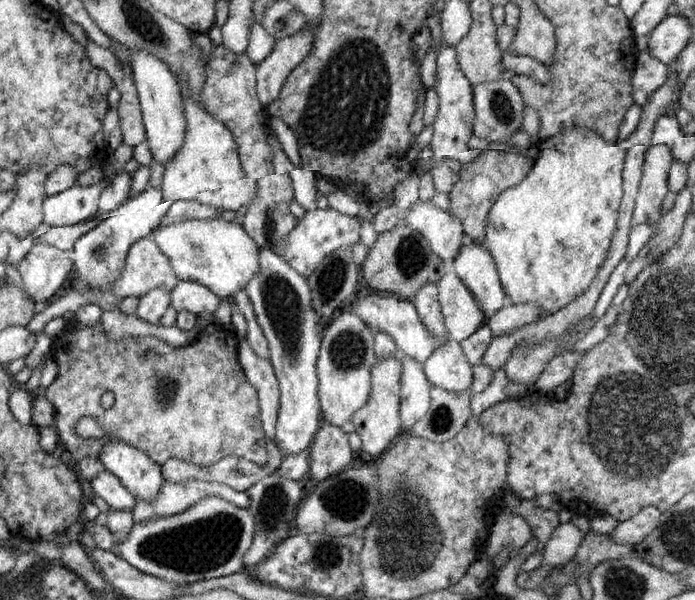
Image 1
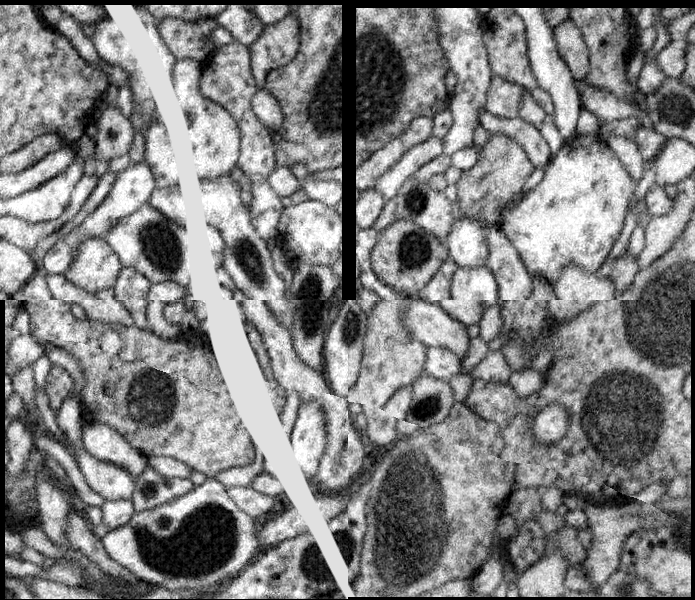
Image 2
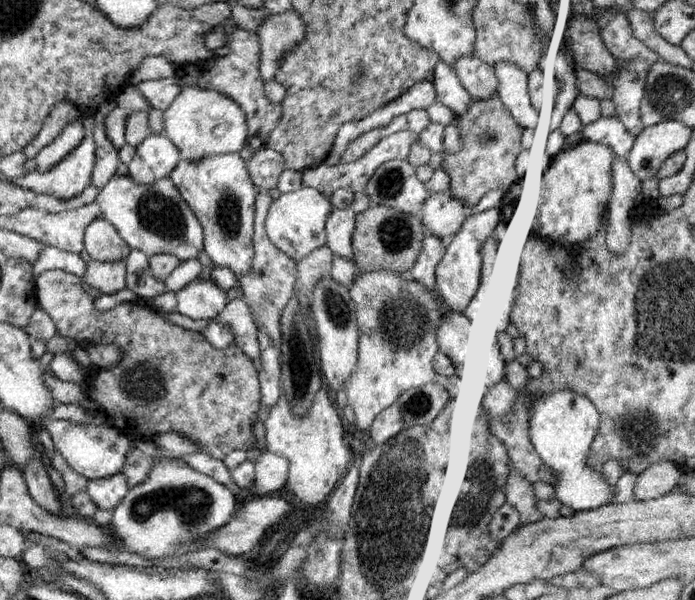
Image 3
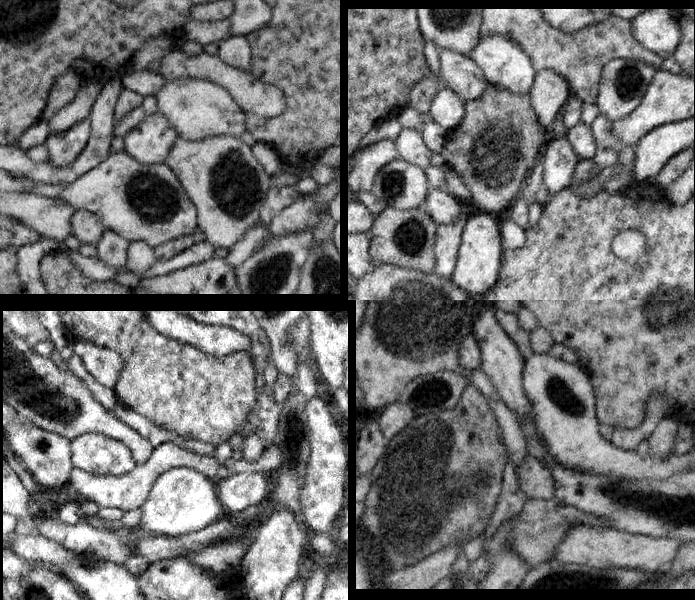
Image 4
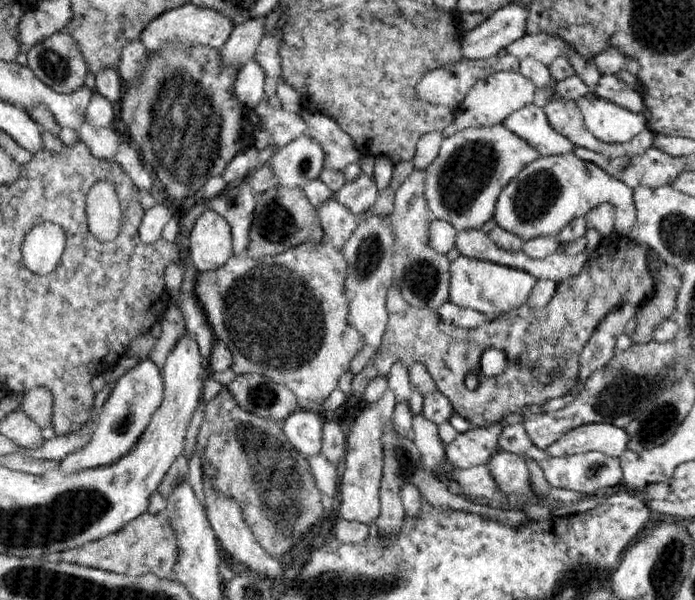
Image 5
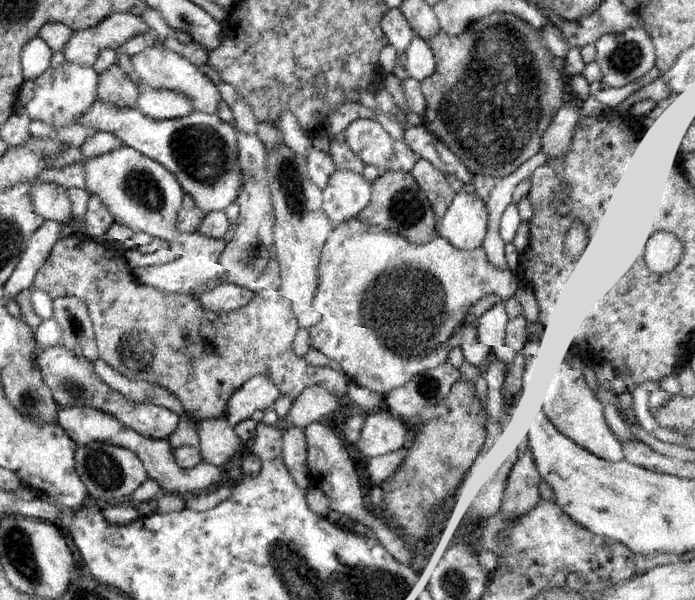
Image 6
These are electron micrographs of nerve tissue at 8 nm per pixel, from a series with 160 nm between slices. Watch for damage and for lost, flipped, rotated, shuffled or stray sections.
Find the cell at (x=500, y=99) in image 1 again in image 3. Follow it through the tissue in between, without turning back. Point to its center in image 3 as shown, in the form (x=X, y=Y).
(x=480, y=80)

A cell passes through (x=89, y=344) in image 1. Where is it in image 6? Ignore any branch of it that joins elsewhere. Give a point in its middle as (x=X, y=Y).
(x=139, y=331)

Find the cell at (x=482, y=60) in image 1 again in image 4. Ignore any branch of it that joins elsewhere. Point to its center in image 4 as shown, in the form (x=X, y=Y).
(x=580, y=57)

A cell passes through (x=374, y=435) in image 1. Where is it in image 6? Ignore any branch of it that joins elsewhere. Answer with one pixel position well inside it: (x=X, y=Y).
(x=384, y=305)

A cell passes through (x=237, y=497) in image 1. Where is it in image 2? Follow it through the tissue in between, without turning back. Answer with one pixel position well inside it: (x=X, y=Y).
(x=152, y=489)

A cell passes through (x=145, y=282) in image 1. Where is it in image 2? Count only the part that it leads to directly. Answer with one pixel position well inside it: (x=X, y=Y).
(x=96, y=267)

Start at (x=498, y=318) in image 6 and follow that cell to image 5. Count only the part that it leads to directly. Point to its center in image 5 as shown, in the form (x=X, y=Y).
(x=16, y=515)

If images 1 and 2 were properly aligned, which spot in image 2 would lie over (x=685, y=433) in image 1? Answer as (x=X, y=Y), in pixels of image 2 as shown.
(x=672, y=425)

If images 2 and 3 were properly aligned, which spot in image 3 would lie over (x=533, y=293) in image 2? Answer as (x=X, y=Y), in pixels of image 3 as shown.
(x=529, y=292)

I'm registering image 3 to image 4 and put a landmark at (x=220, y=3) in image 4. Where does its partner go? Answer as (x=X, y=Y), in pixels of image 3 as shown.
(x=236, y=8)

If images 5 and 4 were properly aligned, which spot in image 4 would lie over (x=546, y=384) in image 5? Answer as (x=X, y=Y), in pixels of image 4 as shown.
(x=144, y=392)

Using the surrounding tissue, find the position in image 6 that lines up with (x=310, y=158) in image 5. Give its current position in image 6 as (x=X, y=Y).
(x=368, y=152)

